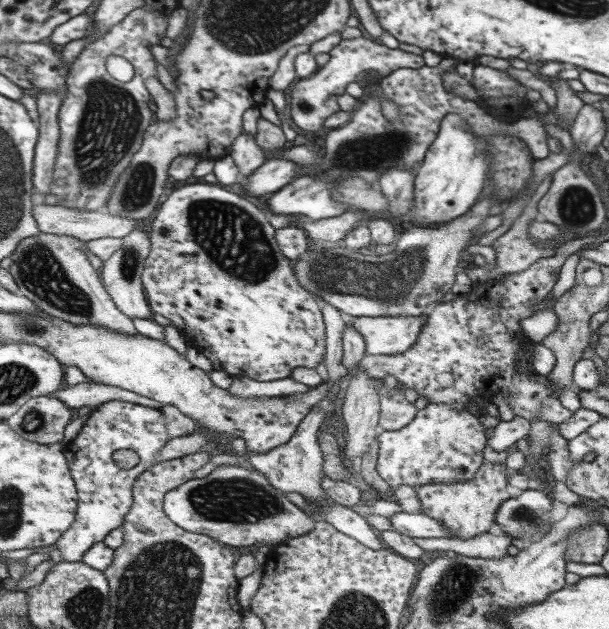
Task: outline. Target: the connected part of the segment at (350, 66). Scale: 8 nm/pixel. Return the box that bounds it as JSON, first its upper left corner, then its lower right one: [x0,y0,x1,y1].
[289,37,424,130]

